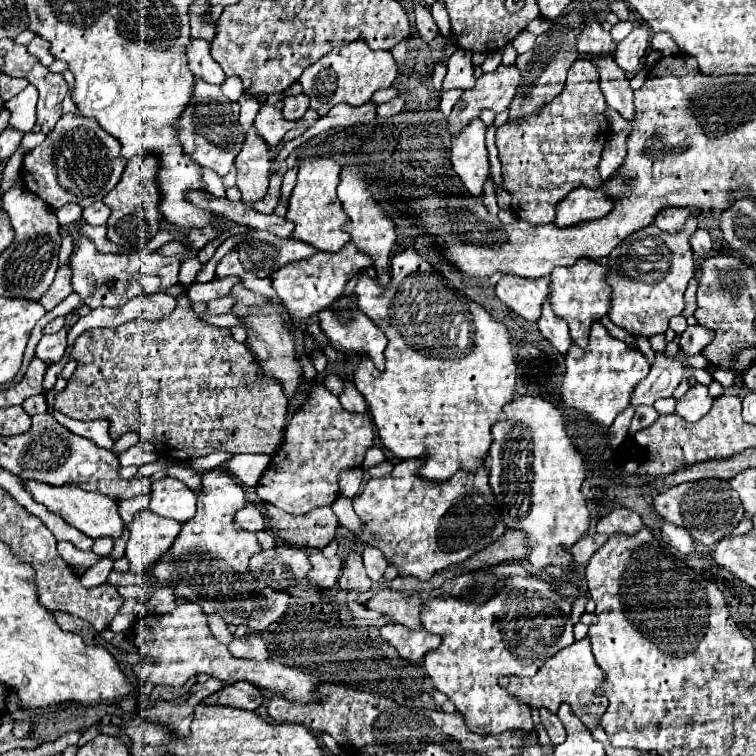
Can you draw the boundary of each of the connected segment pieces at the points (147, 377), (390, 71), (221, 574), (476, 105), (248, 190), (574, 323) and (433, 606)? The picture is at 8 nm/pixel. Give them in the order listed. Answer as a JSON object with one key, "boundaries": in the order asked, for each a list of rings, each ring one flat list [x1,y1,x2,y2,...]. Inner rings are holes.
{"boundaries":[[[180,292,176,296,176,308,174,312,170,312,168,316,164,316,162,320,150,322,150,320,130,320,126,324,120,324,118,328,94,328,88,330,84,334,80,334,72,346,70,352,70,360,76,360,76,372,68,378,68,384,62,392,56,394,56,410,76,418,76,420,98,420,104,418,110,422,110,436,112,440,118,440,122,434,134,430,138,432,138,436,144,442,154,444,156,452,164,458,172,458,172,460,188,460,188,458,196,458,196,456,206,456,210,452,216,450,226,450,230,454,240,454,240,452,254,452,254,454,274,454,278,450,278,444,282,442,284,436,284,426,286,426,286,416,288,416,288,400,286,394,282,392,282,384,278,380,268,380,268,376,262,376,262,370,258,366,258,360,250,354,250,350,246,348,246,344,240,344,232,338,230,328,220,328,220,326,212,326,206,320,198,318,194,308,190,306,190,300,186,296,186,292]],[[354,40,342,48,334,48,318,62,308,66,302,76,302,92,310,96,310,108,324,116,334,104,346,102,350,106,366,104,380,88,388,88,398,74,398,66,388,50,370,50,362,40]],[[216,466,202,474,202,488,198,494,198,512,192,520,182,524,182,530,166,556,154,566,154,578,162,582,174,582,174,596,198,602,206,614,242,612,246,616,260,616,266,612,268,624,282,616,288,608,288,594,258,584,248,572,248,558,260,550,256,536,238,528,234,512,246,506,244,490,236,478,224,468],[208,602,208,606,204,606]],[[500,64,496,72,482,74,476,80,476,86,466,90,460,102,454,106,448,118,450,132,458,134,472,118,480,116,482,108,492,108,494,112,502,112,504,108,508,108,516,96,520,80,522,72,516,68,516,64]],[[252,126,246,132,244,146,234,160,236,186,242,192,242,202,256,202,268,190,268,170,270,170,270,148,258,136]],[[586,258,586,260,576,260,574,266,560,266,554,268,554,272,550,274,550,304,556,316,564,318,570,326,570,336,574,340,574,344,578,344,580,348,584,348,588,344,588,332,590,332,590,324,594,320,600,320,608,308,610,308,610,284,608,280,608,270,606,266,600,266,596,260]],[[504,576,502,588,490,596,484,604,476,604,462,598,450,598,450,600,428,600,420,608,422,626,442,636,442,644,436,650,426,652,424,656,424,668,428,676,432,678,436,690,448,694,448,698,454,702,456,710,466,718,466,724,472,732,478,734,502,734,506,730,522,728,532,730,532,718,530,718,530,706,516,700,516,696,510,696,506,690,498,686,498,676,502,674,520,674,520,676,534,676,536,670,558,650,570,646,574,642,572,636,572,620,570,620,570,600,560,596,550,588,548,582,544,582,538,576]]]}

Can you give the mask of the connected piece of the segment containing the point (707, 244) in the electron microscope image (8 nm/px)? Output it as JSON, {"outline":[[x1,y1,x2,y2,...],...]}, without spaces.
{"outline":[[696,230,690,238,690,248,698,254,698,256,706,256,712,250,712,238,706,230]]}

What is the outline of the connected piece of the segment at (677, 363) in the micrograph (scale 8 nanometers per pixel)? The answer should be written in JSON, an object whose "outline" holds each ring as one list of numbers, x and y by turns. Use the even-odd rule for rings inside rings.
{"outline":[[656,352,650,374,636,386,632,396,632,406,654,404,658,398,668,398,674,394,684,378,684,362,680,356,666,356,666,352]]}

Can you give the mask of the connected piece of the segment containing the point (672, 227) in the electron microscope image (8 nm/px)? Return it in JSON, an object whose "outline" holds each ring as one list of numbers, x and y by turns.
{"outline":[[666,208,666,212,662,212,662,216,656,216,654,224,662,232,678,234,678,232,682,232,688,218,690,218,690,208]]}

